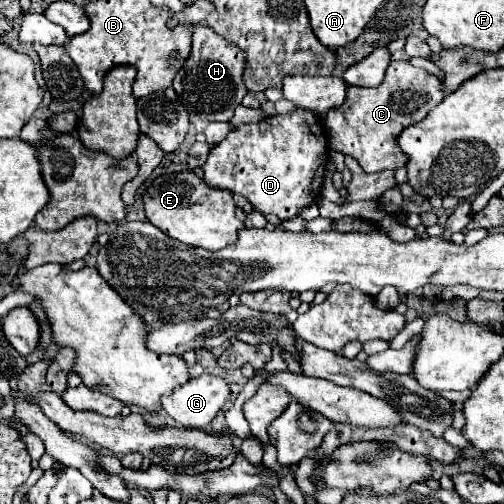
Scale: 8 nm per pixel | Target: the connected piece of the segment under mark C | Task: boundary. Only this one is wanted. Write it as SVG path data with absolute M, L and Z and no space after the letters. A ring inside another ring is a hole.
M391 61L381 85L371 89L349 87L345 105L341 105L341 109L331 109L323 117L325 131L329 127L329 145L343 155L357 157L359 165L367 173L399 169L407 163L407 157L397 147L397 135L407 125L421 121L435 105L443 101L443 97L443 85L433 73L415 69L407 61Z

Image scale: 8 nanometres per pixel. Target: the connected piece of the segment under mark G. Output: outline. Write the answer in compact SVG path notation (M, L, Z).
M203 373L199 379L191 379L187 381L185 385L177 387L173 391L173 395L169 397L161 397L161 407L167 411L169 417L173 417L179 425L183 427L189 427L189 429L205 429L213 417L223 409L225 401L229 399L229 385L221 379L221 377L215 377L215 375L207 375Z

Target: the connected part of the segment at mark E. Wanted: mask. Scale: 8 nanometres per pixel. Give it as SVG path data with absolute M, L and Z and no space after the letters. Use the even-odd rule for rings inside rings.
M191 169L181 173L163 173L155 177L145 189L143 209L147 219L165 235L185 245L203 247L209 251L217 251L231 245L245 221L243 209L235 205L233 195L229 191L217 191L207 187L205 181L199 179Z

